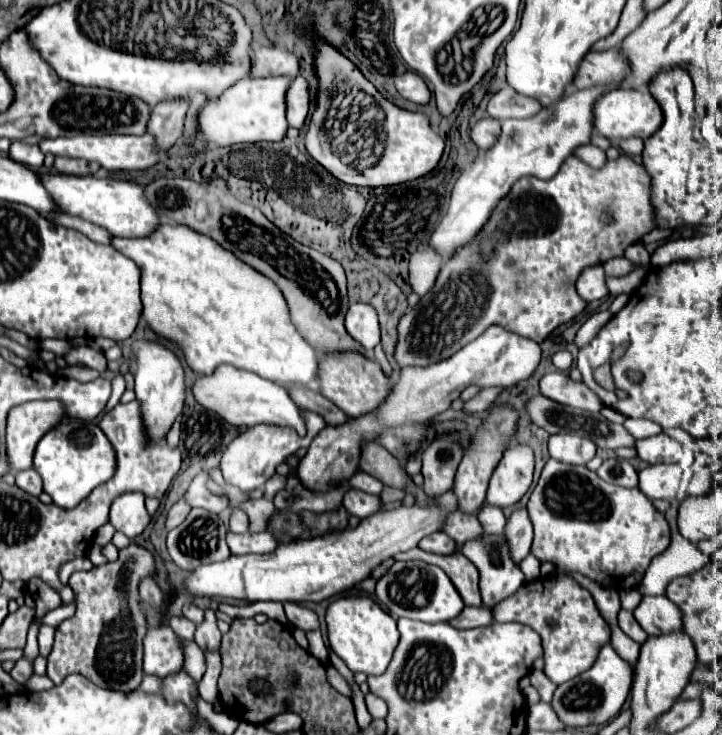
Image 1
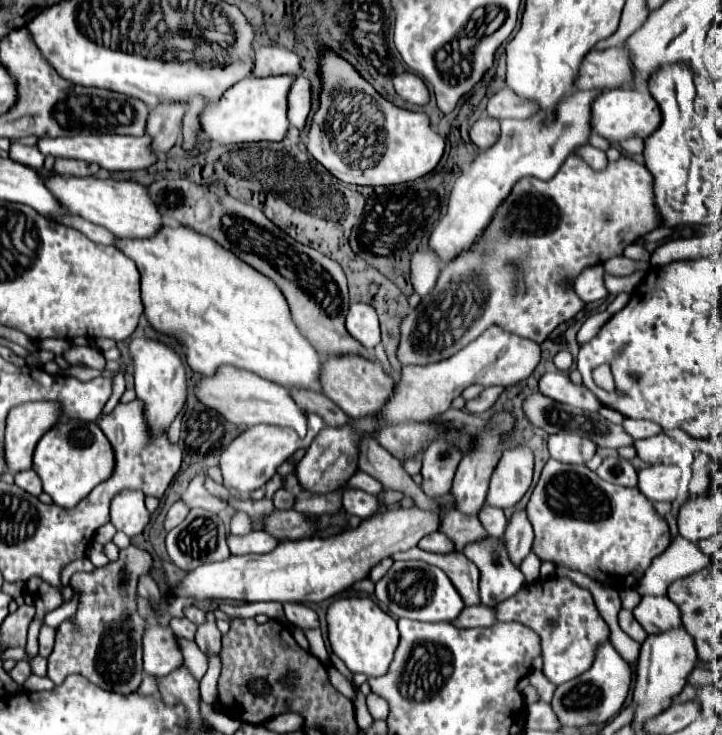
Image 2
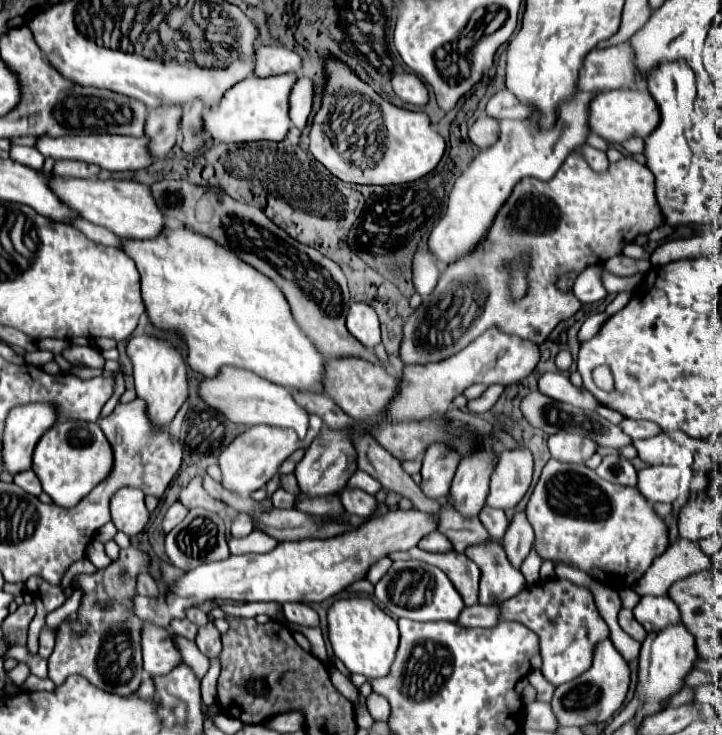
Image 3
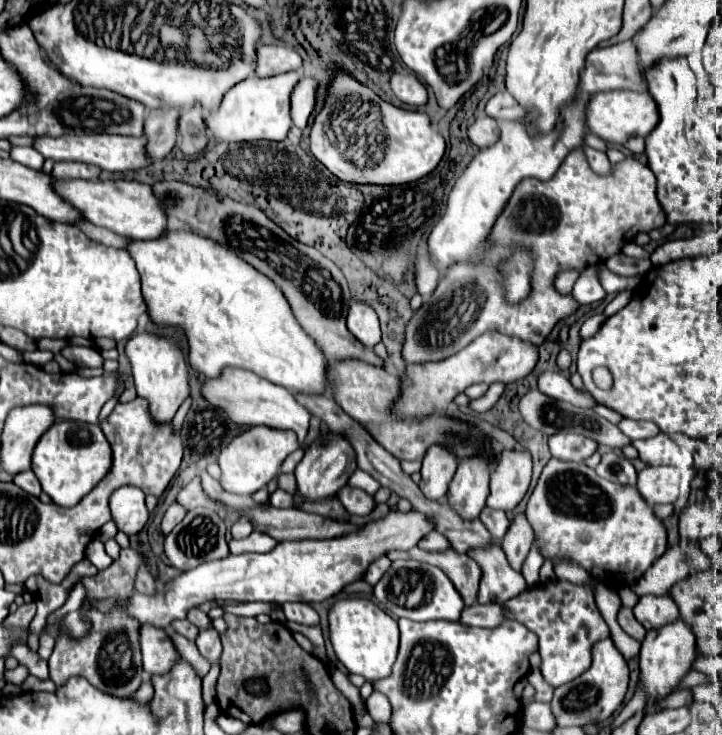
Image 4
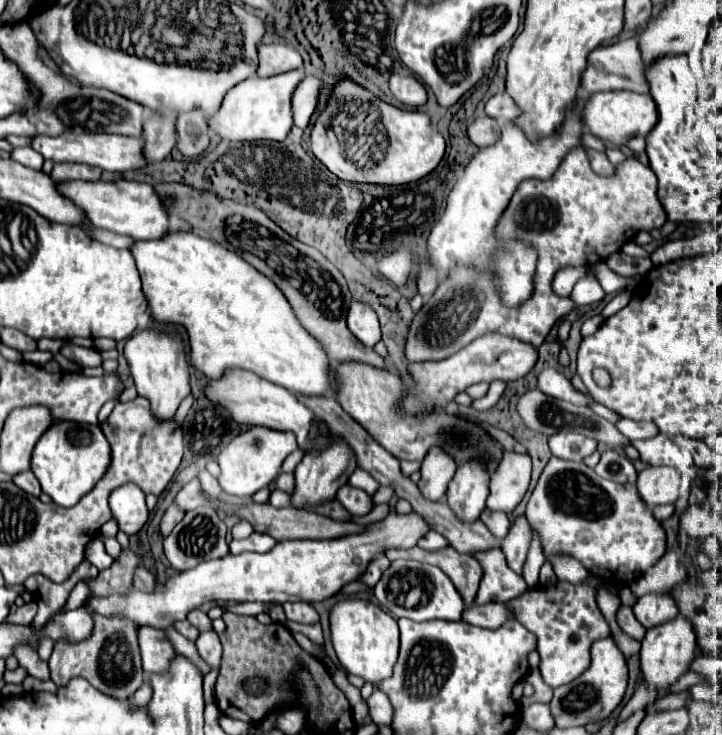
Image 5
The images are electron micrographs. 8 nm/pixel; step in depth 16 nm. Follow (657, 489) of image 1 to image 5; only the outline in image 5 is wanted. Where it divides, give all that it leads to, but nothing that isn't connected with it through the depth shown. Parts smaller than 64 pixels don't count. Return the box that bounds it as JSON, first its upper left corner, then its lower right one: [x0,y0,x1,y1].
[638,466,680,510]

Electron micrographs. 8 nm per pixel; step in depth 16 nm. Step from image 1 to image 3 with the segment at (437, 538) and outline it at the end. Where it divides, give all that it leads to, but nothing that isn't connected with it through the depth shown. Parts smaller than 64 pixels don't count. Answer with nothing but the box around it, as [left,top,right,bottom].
[418,532,452,552]

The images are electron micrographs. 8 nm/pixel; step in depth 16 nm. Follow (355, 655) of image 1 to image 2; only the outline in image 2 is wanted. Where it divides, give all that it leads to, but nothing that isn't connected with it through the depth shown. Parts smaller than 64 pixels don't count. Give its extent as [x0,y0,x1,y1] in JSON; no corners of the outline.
[328,598,398,676]

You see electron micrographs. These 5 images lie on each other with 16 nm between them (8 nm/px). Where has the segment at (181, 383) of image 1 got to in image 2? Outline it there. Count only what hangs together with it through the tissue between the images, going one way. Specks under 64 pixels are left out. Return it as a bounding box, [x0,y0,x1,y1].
[128,336,188,432]

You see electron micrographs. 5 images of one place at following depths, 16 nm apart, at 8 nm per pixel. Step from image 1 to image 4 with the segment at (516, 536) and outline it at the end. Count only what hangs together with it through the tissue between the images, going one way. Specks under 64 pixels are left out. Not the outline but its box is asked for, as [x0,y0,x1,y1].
[502,514,534,572]

